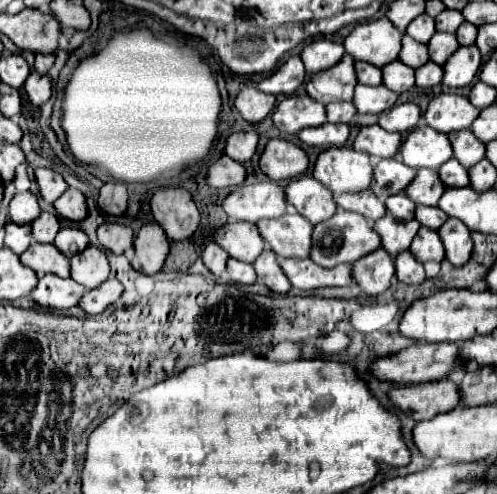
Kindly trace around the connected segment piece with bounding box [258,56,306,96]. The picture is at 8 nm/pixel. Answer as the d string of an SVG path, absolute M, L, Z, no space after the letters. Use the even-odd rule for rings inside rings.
M290 56L288 62L284 62L278 70L274 70L270 76L266 76L258 88L262 92L270 92L270 94L294 94L298 90L298 86L304 82L306 78L306 70L304 64L300 60L300 56Z

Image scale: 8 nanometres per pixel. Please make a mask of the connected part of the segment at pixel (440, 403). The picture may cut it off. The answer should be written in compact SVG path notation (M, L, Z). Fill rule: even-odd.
M452 380L398 386L390 392L390 398L396 406L410 412L418 422L430 420L436 414L442 414L462 404L460 386Z

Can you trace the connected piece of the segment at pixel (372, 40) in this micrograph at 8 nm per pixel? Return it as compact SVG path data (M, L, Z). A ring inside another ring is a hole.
M388 18L360 22L344 40L344 48L356 60L370 62L378 68L394 62L402 50L402 32Z

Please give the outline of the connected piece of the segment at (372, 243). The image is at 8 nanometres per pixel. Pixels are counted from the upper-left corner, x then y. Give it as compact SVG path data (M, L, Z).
M338 210L330 220L324 220L314 226L312 234L312 252L310 258L326 268L332 268L342 262L356 262L358 258L378 250L382 246L382 240L378 232L372 228L370 220L358 212L348 212L348 210Z

